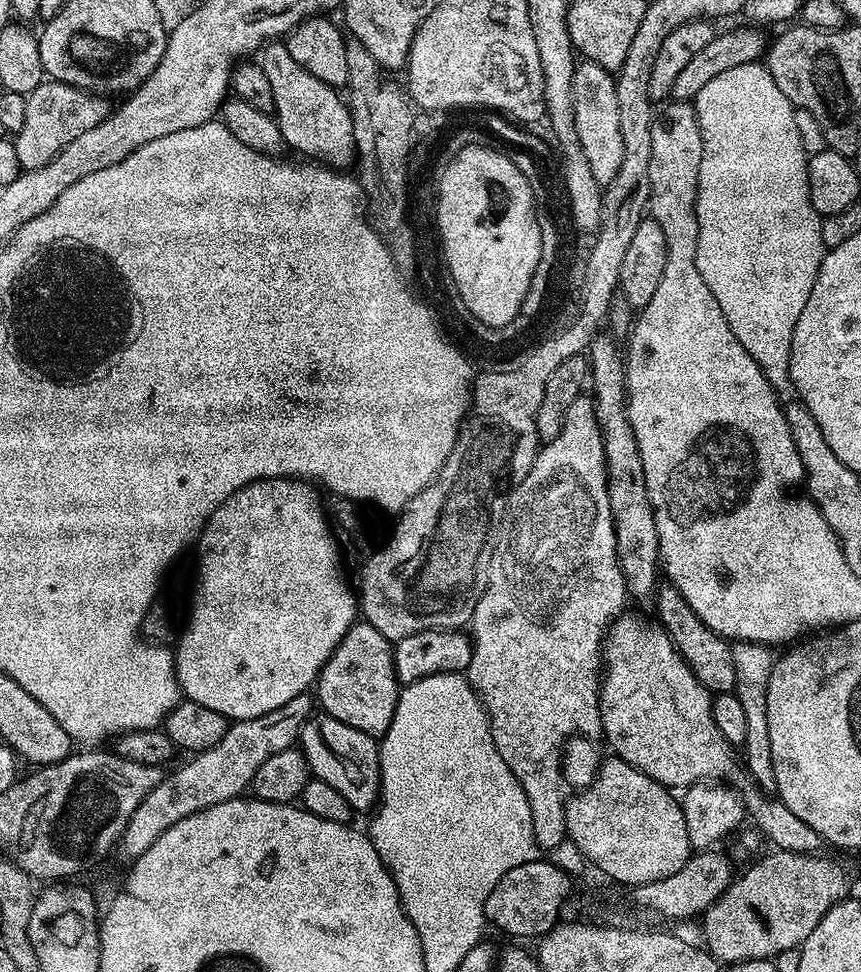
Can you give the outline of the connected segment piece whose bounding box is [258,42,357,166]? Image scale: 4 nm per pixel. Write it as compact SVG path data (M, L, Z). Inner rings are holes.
M268 42L259 49L258 62L262 71L270 81L270 87L274 90L274 102L276 103L275 117L278 126L282 130L282 138L288 143L289 149L294 153L301 152L301 157L311 158L316 162L323 162L329 166L344 166L340 164L353 163L357 155L354 126L352 125L351 110L345 97L337 89L330 87L326 82L314 78L310 70L305 70L299 62L290 54L287 43Z

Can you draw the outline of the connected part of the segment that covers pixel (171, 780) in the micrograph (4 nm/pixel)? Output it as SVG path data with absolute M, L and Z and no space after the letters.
M305 694L298 698L290 698L286 706L278 706L278 710L270 710L270 714L262 714L258 718L237 720L229 723L226 734L222 734L222 742L210 746L210 750L197 752L181 766L177 772L168 772L146 798L134 810L124 835L120 838L119 851L124 851L128 858L135 858L150 850L154 842L174 822L182 822L182 818L190 818L190 814L198 814L198 810L206 810L210 806L218 806L218 802L235 800L245 795L251 785L254 774L258 774L258 766L266 762L273 754L293 747L299 741L304 721L314 712L314 700Z

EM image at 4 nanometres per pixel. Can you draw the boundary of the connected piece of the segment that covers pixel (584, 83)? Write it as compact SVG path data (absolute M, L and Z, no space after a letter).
M584 60L577 63L572 82L574 98L574 126L590 166L590 174L607 186L622 167L622 129L618 123L618 90L616 78L602 66Z

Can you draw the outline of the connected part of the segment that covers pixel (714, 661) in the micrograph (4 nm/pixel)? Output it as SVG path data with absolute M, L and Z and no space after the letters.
M671 586L663 588L661 587L654 596L656 608L660 611L659 623L672 640L673 646L680 651L680 657L684 659L686 666L694 674L694 678L698 678L698 682L702 682L702 686L706 686L708 691L713 694L733 691L736 679L734 678L734 660L729 641L704 625L698 618L698 614L694 614L694 610L690 610L686 598L682 598L682 594L677 588Z

